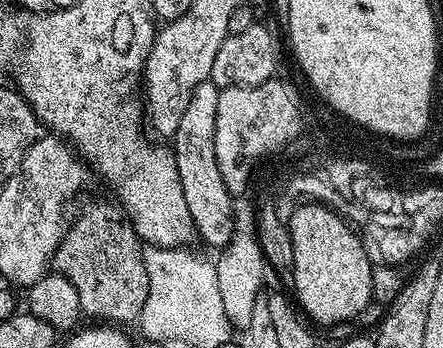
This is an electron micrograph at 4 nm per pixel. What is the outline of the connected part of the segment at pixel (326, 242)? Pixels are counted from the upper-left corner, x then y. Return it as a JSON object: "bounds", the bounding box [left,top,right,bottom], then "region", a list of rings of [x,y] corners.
{"bounds":[288,203,374,321],"region":[[[302,203],[298,210],[291,215],[290,221],[288,220],[288,228],[290,231],[290,238],[294,244],[294,279],[292,282],[292,288],[298,292],[298,297],[296,296],[296,301],[303,310],[307,309],[312,316],[318,321],[346,321],[349,317],[357,318],[364,311],[364,307],[368,302],[370,302],[370,296],[372,296],[372,279],[374,278],[374,271],[372,268],[372,260],[366,254],[366,249],[362,246],[362,241],[353,233],[355,230],[351,228],[349,224],[334,209],[327,207],[322,203]]]}

